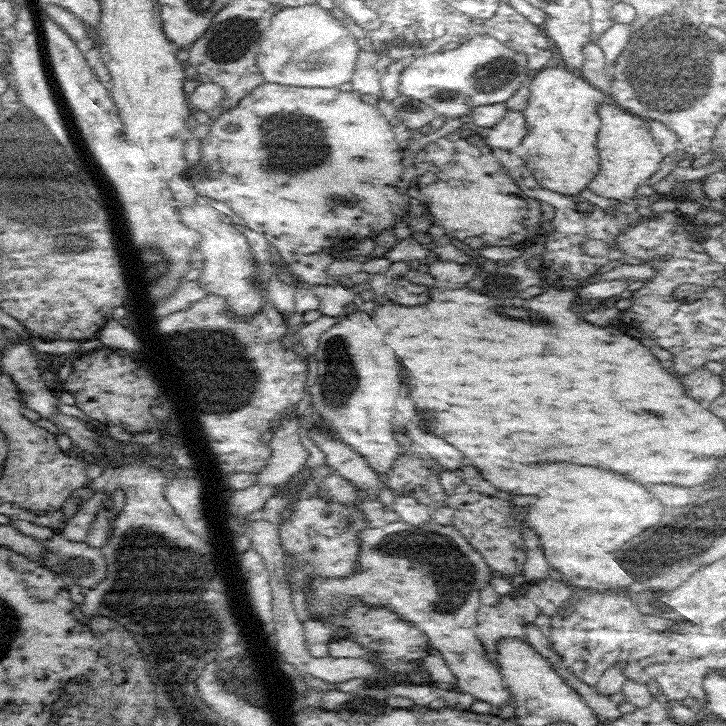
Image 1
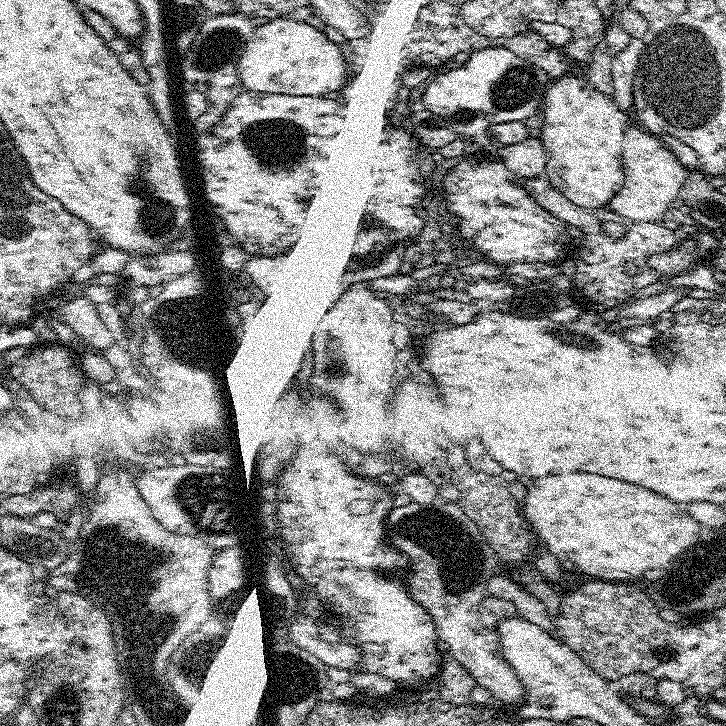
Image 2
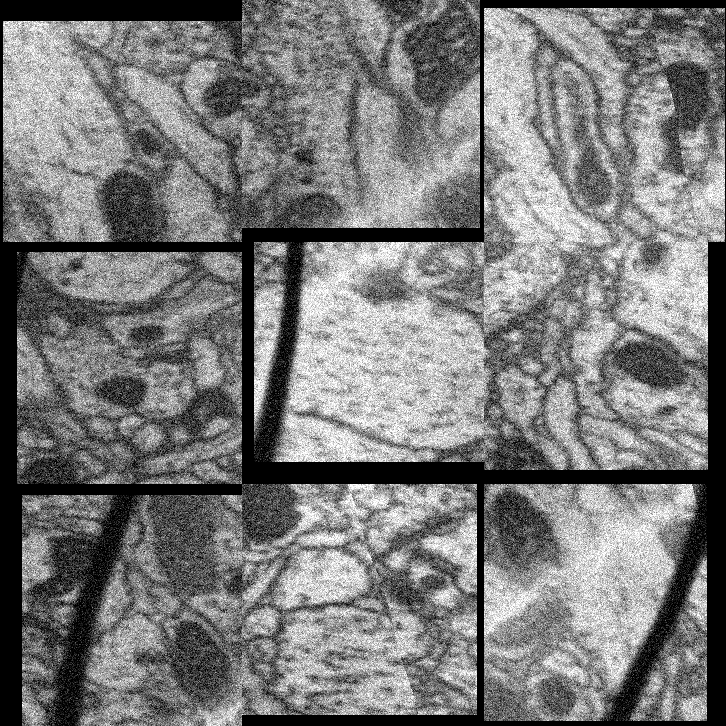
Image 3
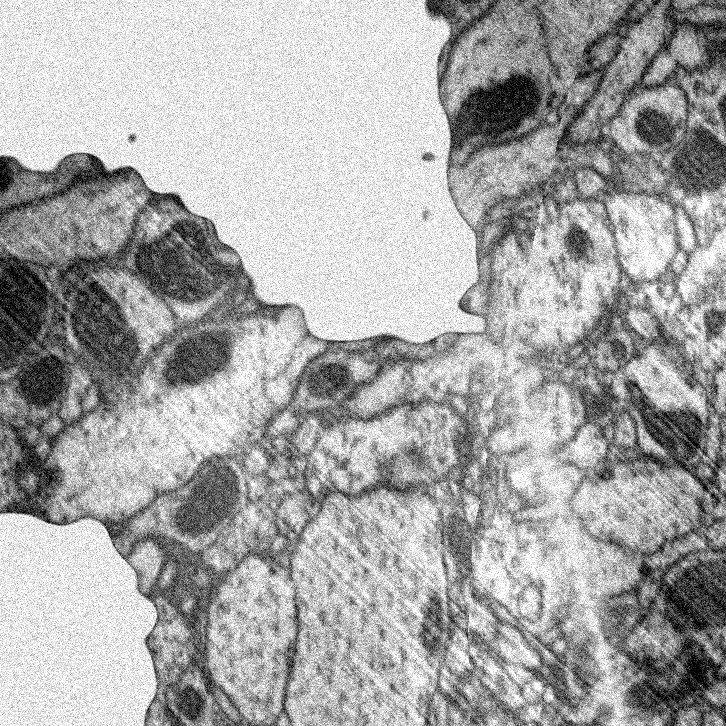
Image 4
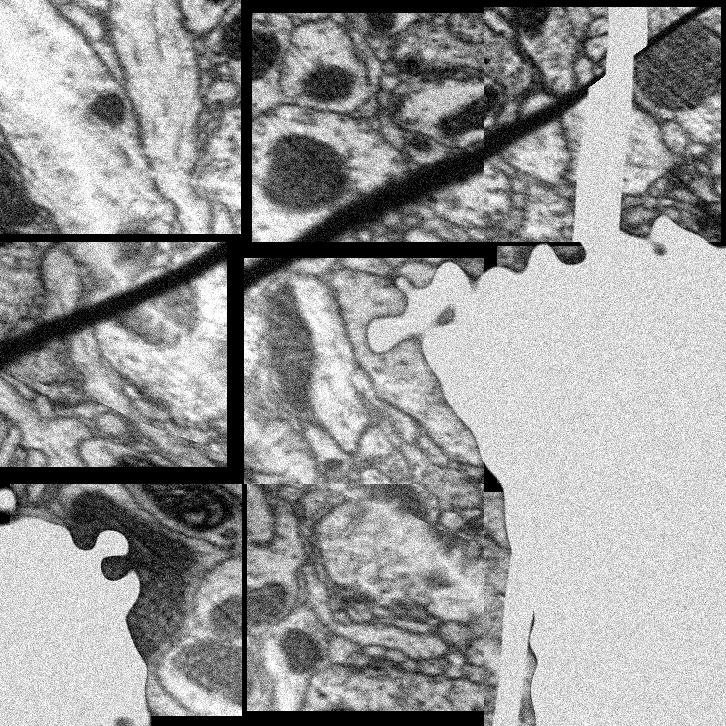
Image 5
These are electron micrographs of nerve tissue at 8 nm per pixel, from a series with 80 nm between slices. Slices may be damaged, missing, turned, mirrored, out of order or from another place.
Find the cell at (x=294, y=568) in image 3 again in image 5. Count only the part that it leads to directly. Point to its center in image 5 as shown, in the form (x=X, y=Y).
(x=323, y=67)

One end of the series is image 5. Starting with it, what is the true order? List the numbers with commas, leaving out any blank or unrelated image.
5, 1, 2, 4, 3

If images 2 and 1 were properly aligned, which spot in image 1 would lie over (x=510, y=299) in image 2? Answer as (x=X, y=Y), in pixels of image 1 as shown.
(x=474, y=281)

